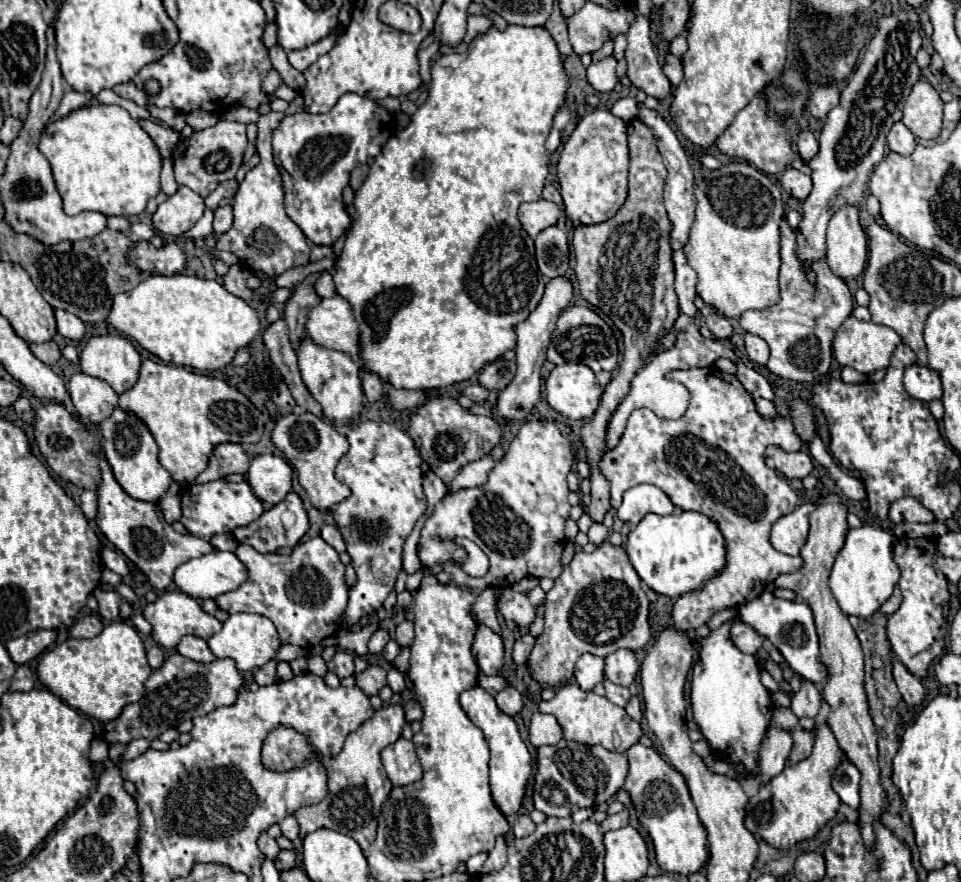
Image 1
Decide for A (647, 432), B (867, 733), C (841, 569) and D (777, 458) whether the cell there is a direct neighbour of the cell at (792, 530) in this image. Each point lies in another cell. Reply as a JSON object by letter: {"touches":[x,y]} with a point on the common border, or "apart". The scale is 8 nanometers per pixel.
{"A":{"touches":[770,531]},"B":{"touches":[808,527]},"C":"apart","D":"apart"}

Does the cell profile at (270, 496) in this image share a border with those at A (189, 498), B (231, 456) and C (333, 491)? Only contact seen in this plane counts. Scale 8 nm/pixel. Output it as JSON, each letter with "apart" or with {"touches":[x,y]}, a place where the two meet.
{"A":{"touches":[255,494]},"B":{"touches":[249,465]},"C":{"touches":[288,462]}}

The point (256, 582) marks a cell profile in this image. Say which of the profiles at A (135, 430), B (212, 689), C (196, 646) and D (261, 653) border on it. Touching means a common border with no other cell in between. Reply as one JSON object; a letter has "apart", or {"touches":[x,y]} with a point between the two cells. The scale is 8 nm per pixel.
{"A":"apart","B":"apart","C":"apart","D":{"touches":[265,617]}}

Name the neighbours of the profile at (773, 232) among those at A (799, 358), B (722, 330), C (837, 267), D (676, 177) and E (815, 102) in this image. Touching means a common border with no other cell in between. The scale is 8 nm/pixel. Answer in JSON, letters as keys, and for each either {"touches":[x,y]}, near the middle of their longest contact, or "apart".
{"A":{"touches":[778,276]},"B":{"touches":[724,315]},"C":"apart","D":{"touches":[694,214]},"E":"apart"}

